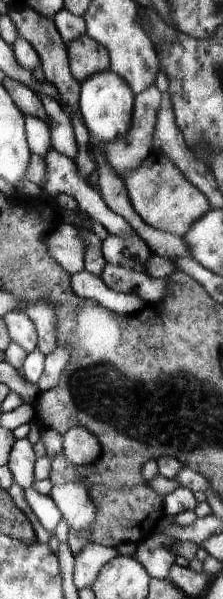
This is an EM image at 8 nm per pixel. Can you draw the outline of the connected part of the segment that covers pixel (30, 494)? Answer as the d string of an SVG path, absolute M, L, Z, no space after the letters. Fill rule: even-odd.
M33 485L24 490L24 497L26 498L26 503L30 505L30 509L34 512L34 515L38 517L38 521L42 523L42 527L50 533L50 539L48 539L47 544L57 551L60 541L56 538L55 529L56 525L60 523L60 518L63 517L58 506L54 503L51 496L38 493Z

